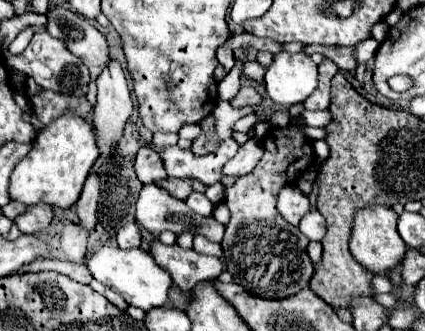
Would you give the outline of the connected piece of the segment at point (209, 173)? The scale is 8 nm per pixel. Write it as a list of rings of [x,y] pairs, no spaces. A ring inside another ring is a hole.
[[[235,139],[225,141],[219,145],[215,153],[197,157],[191,149],[179,149],[179,147],[167,147],[161,153],[169,177],[177,179],[197,179],[205,185],[213,185],[221,179],[221,169],[229,159],[233,159],[239,151],[239,143]]]

